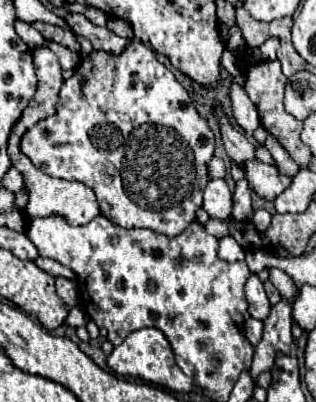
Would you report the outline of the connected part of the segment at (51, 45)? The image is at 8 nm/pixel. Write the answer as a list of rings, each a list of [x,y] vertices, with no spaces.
[[[46,41],[44,47],[48,47],[50,51],[54,51],[54,53],[58,55],[58,61],[60,61],[62,69],[72,69],[72,67],[76,67],[78,61],[80,61],[80,55],[78,55],[78,53],[72,53],[68,47],[64,47],[64,45],[60,45],[60,43]]]

